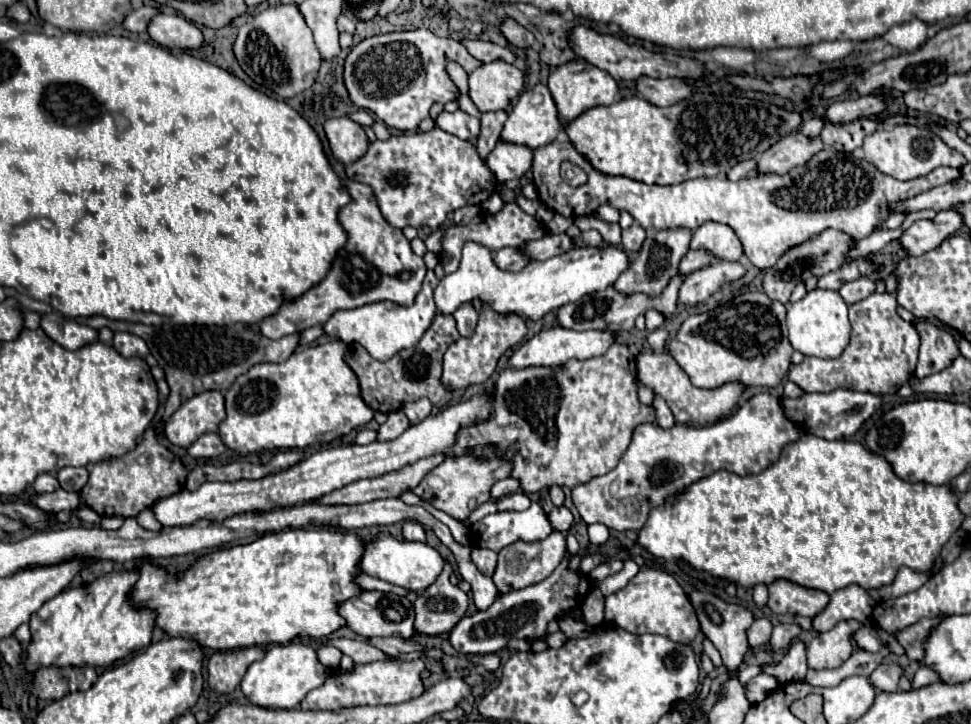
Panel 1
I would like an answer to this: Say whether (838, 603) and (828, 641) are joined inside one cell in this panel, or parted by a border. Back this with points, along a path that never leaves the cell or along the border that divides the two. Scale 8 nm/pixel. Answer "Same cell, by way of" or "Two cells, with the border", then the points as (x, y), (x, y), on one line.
Two cells, with the border (815, 633), (822, 634), (823, 632), (828, 632), (829, 630), (832, 630), (840, 621), (856, 620), (857, 622), (859, 622), (860, 625)

